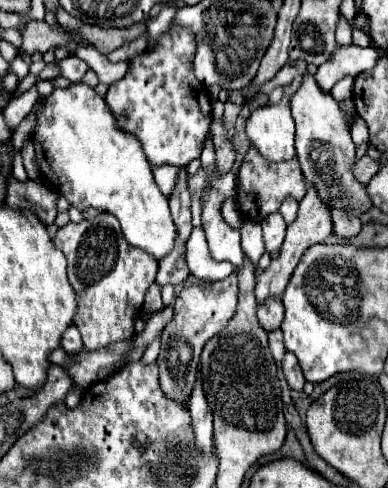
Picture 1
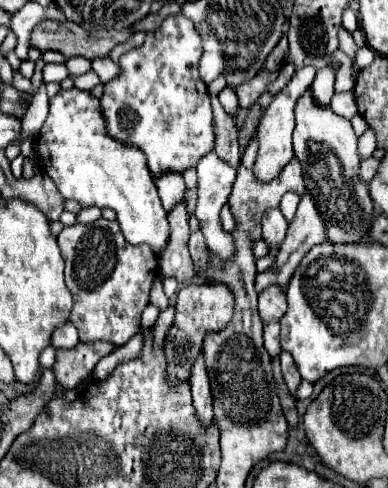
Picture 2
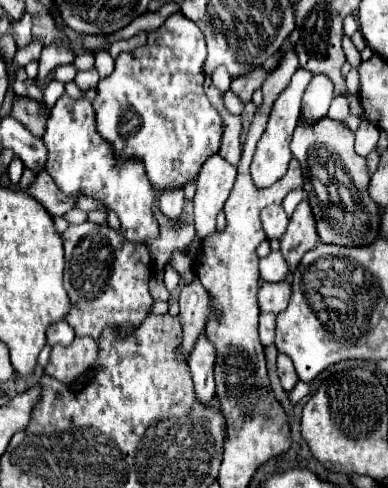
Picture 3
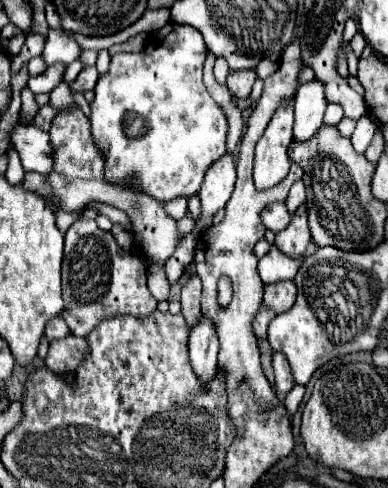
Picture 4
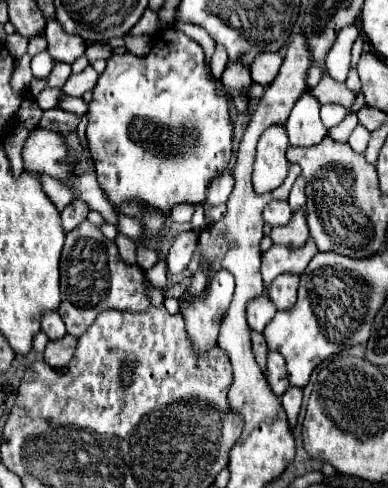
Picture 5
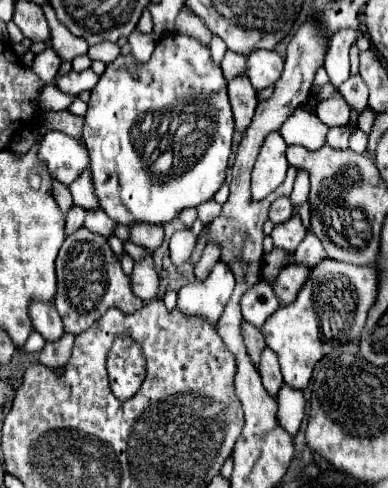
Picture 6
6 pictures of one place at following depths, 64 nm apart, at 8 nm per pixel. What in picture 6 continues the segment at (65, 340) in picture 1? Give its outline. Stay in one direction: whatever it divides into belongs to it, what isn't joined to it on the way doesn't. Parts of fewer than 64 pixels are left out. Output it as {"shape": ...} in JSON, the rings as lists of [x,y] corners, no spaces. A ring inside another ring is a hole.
{"shape":[[[32,302],[32,308],[28,308],[28,316],[32,320],[32,328],[42,334],[46,342],[54,342],[64,334],[60,314],[54,304],[44,302]]]}

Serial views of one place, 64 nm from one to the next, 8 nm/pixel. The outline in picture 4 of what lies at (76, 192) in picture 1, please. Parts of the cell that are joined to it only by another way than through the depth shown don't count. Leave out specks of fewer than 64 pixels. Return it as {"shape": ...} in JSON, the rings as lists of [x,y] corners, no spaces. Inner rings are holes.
{"shape":[[[60,110],[58,118],[52,124],[50,138],[56,148],[56,154],[54,154],[54,170],[56,172],[64,174],[66,178],[80,178],[80,180],[104,176],[104,158],[92,140],[90,120],[84,116],[82,110],[72,110],[72,112]]]}

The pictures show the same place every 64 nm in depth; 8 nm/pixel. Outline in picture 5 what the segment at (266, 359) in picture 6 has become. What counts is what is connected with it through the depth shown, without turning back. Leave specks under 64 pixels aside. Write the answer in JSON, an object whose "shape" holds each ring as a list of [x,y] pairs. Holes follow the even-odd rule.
{"shape":[[[268,352],[268,362],[266,362],[266,380],[268,386],[276,396],[282,396],[282,392],[290,386],[286,380],[286,366],[284,358],[278,352]]]}

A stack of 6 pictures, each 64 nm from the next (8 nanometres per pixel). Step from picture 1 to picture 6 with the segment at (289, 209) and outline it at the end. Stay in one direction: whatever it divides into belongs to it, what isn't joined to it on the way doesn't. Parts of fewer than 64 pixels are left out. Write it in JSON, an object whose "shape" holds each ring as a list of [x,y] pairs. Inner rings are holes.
{"shape":[[[298,170],[298,176],[296,176],[296,182],[294,182],[294,190],[290,194],[290,200],[294,206],[302,204],[308,200],[308,192],[310,192],[310,180],[308,180],[308,172],[304,170]]]}

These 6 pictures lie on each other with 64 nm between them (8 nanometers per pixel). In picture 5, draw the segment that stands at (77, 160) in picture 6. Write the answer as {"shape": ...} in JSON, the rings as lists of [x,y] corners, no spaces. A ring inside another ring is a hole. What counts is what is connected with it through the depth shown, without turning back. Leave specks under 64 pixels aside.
{"shape":[[[36,128],[24,144],[24,168],[58,180],[68,180],[68,176],[74,176],[72,156],[68,156],[68,144],[64,136]]]}

